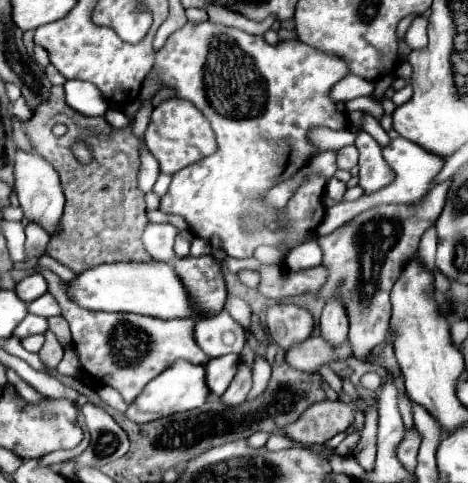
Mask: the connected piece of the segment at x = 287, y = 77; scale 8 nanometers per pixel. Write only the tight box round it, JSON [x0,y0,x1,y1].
[138,21,350,259]

